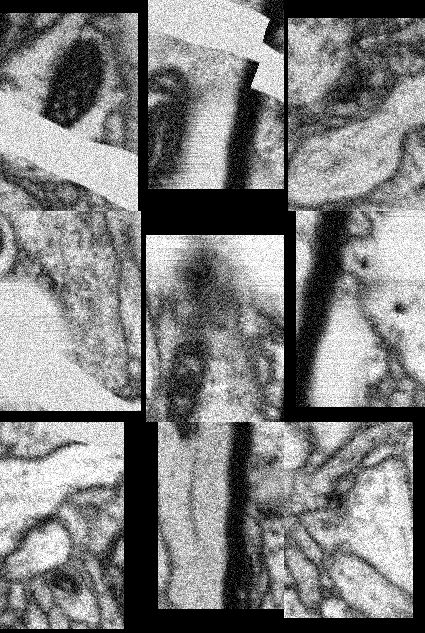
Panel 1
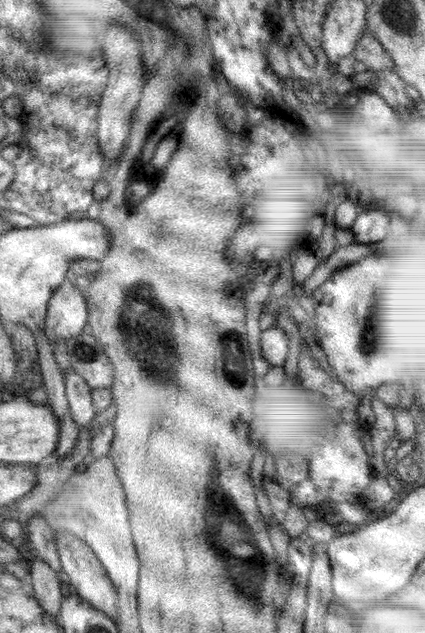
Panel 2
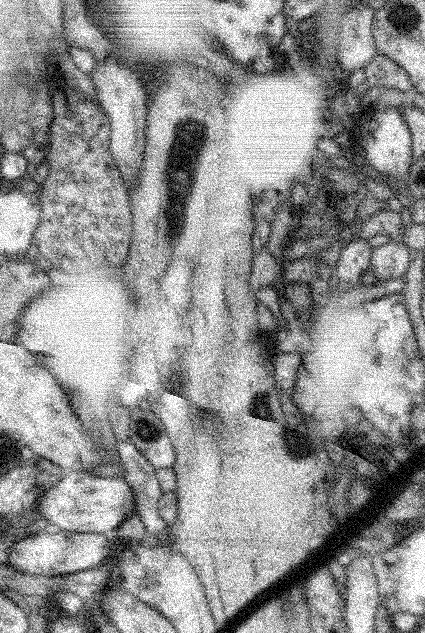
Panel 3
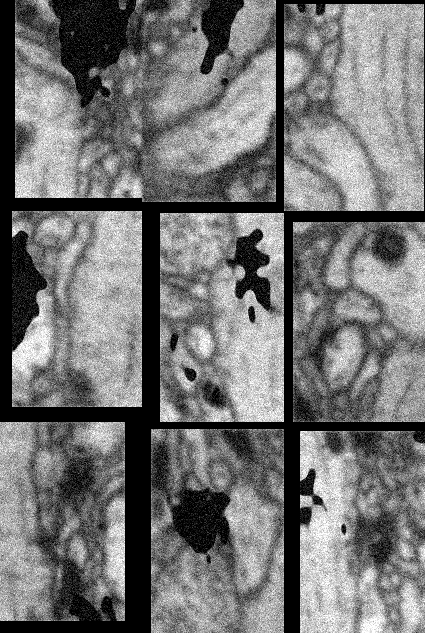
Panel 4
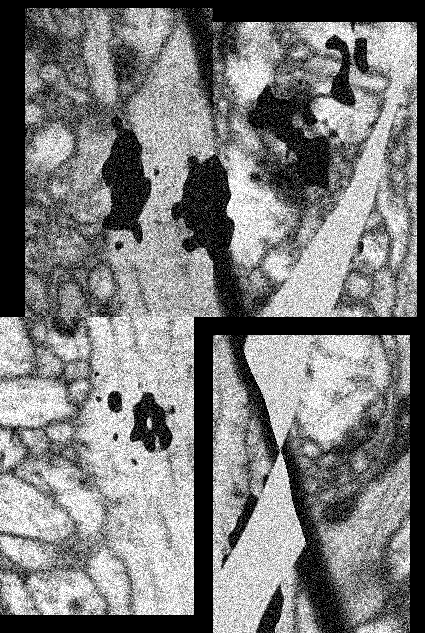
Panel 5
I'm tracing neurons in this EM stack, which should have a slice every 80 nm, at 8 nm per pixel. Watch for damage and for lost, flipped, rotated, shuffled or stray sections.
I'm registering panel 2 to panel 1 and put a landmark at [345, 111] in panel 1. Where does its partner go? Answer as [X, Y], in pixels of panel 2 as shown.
[366, 519]

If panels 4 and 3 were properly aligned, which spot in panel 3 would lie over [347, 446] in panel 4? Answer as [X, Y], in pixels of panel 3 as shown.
[313, 446]

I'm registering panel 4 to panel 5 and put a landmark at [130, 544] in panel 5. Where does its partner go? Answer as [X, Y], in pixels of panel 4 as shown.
[391, 206]

